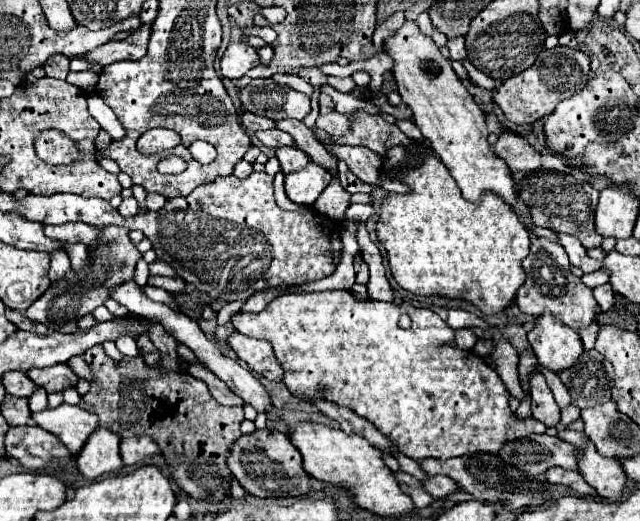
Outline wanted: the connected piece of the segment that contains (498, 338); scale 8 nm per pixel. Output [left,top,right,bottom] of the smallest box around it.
[490,329,526,401]

